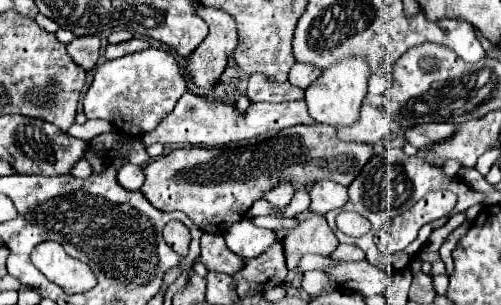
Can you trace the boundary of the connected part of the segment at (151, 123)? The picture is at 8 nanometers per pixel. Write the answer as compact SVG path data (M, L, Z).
M148 48L144 52L134 52L132 56L104 62L96 70L92 84L84 94L82 106L86 118L108 120L120 134L132 138L154 130L160 120L172 112L184 92L186 82L176 60L164 50Z

